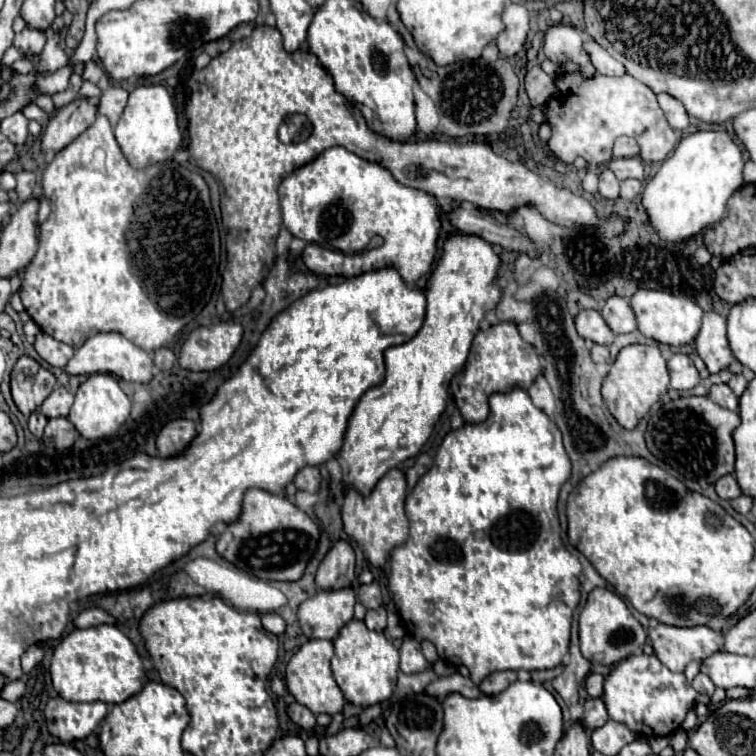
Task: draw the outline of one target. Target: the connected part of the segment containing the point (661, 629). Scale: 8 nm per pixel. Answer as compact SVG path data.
M659 623L655 629L649 629L649 639L657 659L679 673L683 673L693 659L707 659L717 653L723 643L723 635L705 625L679 629Z

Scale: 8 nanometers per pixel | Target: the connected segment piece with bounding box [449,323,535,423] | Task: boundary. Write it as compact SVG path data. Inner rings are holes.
M497 323L475 335L465 369L459 375L455 375L449 385L455 405L461 411L461 417L465 419L465 423L481 423L487 419L487 415L489 415L487 399L491 393L511 391L515 385L517 387L521 385L527 389L533 383L535 369L533 369L533 365L527 367L525 359L521 357L523 349L525 349L525 341L521 339L515 323ZM513 365L517 365L517 371L513 371ZM513 373L515 373L515 379L513 379Z

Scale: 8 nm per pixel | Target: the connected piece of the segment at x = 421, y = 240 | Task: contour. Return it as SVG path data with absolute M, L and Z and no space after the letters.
M331 147L283 179L279 201L283 225L297 239L359 253L373 235L381 235L383 247L377 249L381 267L399 271L407 285L415 285L431 269L439 233L435 197L399 185L379 163L369 163L343 147Z

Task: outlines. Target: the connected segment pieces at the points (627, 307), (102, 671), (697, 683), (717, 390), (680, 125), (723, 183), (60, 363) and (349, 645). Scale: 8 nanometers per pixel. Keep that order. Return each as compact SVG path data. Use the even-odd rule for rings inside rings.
M621 295L609 297L605 307L601 309L601 315L615 333L631 333L637 329L637 319L631 311L631 303Z
M97 625L75 629L55 647L51 657L51 679L55 691L71 701L103 701L123 703L127 697L139 693L145 683L143 657L135 645L115 625Z
M699 673L695 679L693 679L693 689L695 691L699 691L699 693L705 693L705 695L713 695L713 691L715 691L715 685L713 685L713 681L707 677L707 675L703 675L703 673Z
M725 383L711 387L709 399L713 399L717 405L721 405L721 407L725 407L729 411L737 411L739 409L739 397Z
M659 93L657 99L659 99L659 105L661 105L661 109L663 109L663 113L665 113L665 117L673 129L683 131L691 125L689 115L687 115L685 107L681 105L681 101L677 101L675 97L671 97L667 93Z
M697 131L687 135L651 177L643 191L643 207L655 233L669 243L689 243L707 227L719 223L727 199L743 183L743 151L733 133Z
M39 333L35 339L35 351L39 353L39 357L43 361L47 361L53 367L65 367L67 361L73 357L73 347L59 343L57 339L53 339L47 333Z
M351 619L333 639L333 645L335 645L335 657L331 659L333 677L349 703L359 707L371 707L391 697L399 675L399 651L383 633L369 631L363 621Z

